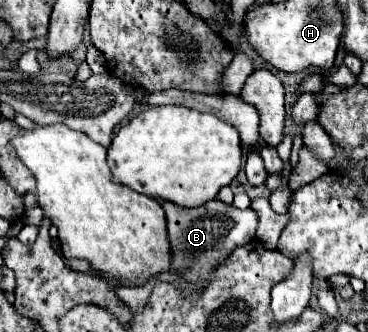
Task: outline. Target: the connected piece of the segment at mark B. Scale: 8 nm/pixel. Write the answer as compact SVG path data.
M217 198L197 208L177 206L165 200L161 202L161 206L167 216L167 234L171 246L171 266L167 272L179 276L173 282L173 286L179 292L189 292L189 294L201 292L209 282L213 270L231 256L233 248L249 244L249 240L255 238L257 214L251 208L239 210L233 204L225 204Z

